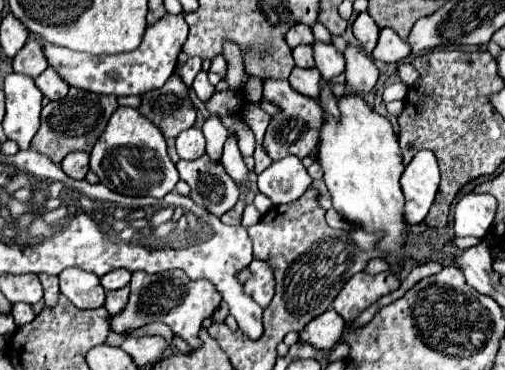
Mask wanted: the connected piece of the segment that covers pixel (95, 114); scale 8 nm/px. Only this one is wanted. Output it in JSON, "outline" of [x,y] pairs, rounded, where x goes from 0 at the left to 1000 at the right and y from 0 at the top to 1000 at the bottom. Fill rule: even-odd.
{"outline":[[[141,235],[133,262],[101,273],[81,300],[81,343],[61,381],[61,403],[93,419],[105,441],[121,441],[141,408],[180,408],[192,370],[204,359],[220,305],[232,295],[224,257],[192,257],[156,235]]]}

